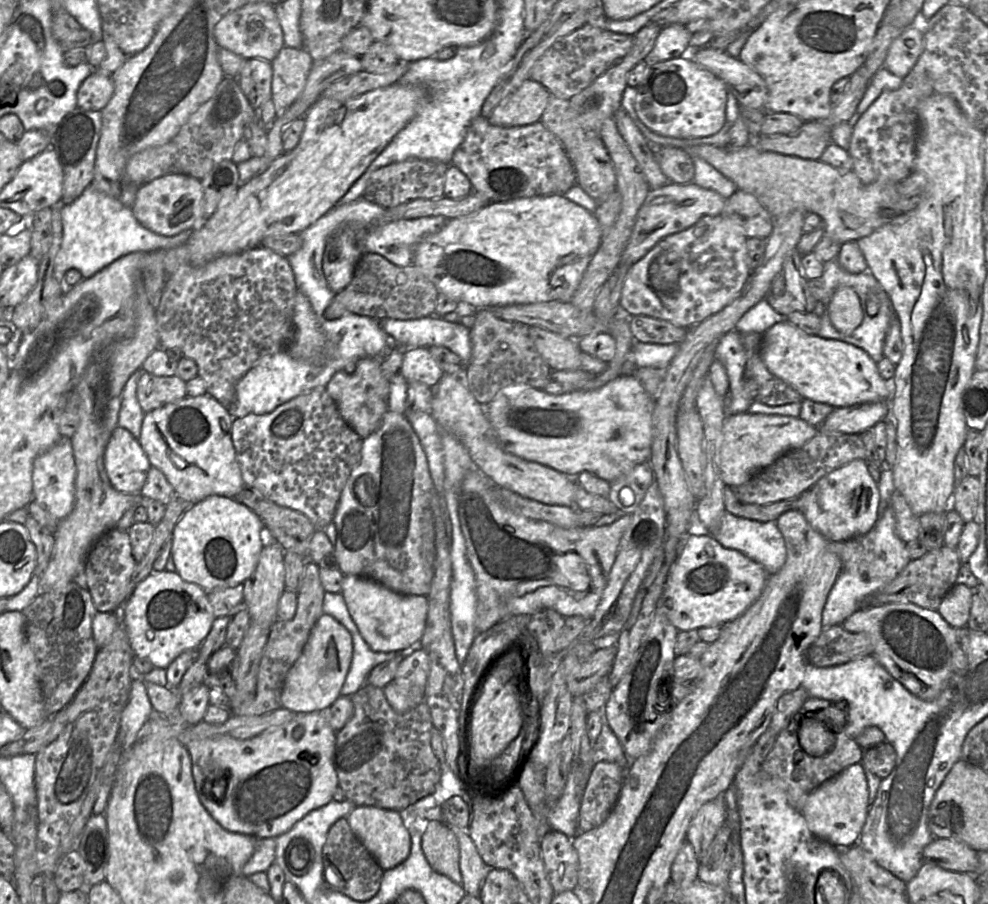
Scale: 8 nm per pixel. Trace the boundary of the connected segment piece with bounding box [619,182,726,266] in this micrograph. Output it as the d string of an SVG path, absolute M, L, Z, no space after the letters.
M693 182L681 185L670 183L651 189L638 211L632 234L619 264L632 266L666 236L686 230L705 216L721 214L725 203L726 198L717 192L697 186Z

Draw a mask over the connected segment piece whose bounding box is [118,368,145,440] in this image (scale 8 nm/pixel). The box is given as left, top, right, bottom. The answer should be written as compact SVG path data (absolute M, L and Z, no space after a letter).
M144 370L132 373L127 380L121 399L118 415L118 426L128 430L137 440L141 434L141 427L145 412L141 409L137 400L137 381Z

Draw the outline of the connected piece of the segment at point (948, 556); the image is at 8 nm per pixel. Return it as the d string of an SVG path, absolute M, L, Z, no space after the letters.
M945 545L927 552L919 559L912 559L905 568L883 589L869 596L863 608L886 603L913 603L922 608L937 610L944 596L956 583L962 562L956 548Z

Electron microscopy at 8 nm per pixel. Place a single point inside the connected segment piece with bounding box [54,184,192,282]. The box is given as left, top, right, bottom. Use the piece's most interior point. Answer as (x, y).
(97, 229)

